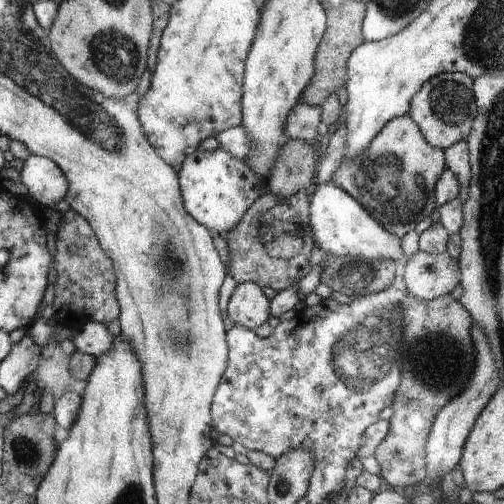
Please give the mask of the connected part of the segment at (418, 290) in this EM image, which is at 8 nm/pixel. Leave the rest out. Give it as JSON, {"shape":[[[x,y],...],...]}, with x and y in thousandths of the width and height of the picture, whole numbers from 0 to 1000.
{"shape":[[[829,498],[810,512],[800,550],[810,583],[855,597],[893,585],[915,560],[911,518],[887,500],[855,506]]]}

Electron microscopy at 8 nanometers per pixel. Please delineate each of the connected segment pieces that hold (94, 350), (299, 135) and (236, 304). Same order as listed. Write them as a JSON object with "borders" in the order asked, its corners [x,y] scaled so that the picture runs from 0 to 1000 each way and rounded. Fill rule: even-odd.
{"borders":[[[[190,637],[173,639],[161,657],[143,659],[139,675],[151,696],[190,712],[224,690],[224,667],[214,661],[210,647]]],[[[593,202],[573,226],[565,250],[565,270],[571,276],[599,276],[621,284],[629,268],[627,254],[637,240],[637,212]]],[[[498,560],[472,562],[452,599],[454,633],[502,657],[536,631],[534,599],[518,567]]]]}

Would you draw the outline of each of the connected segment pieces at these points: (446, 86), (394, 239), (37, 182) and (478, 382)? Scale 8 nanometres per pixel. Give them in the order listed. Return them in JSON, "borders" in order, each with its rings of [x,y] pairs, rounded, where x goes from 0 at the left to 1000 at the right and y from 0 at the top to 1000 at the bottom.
{"borders":[[[[881,143],[845,161],[837,175],[815,194],[810,222],[829,248],[853,290],[883,300],[891,290],[929,274],[937,240],[946,228],[946,202],[938,159],[923,143]]],[[[663,363],[623,365],[613,379],[613,442],[625,482],[655,506],[712,508],[732,514],[788,518],[800,512],[796,472],[766,456],[752,440]]],[[[58,308],[46,321],[40,349],[56,385],[93,413],[123,397],[137,377],[137,359],[121,331],[83,308]]],[[[948,645],[935,651],[935,669],[942,683],[944,726],[931,768],[913,786],[901,788],[861,827],[855,855],[845,883],[845,925],[865,944],[879,944],[893,937],[901,925],[909,925],[919,899],[919,885],[935,859],[937,847],[960,813],[976,784],[990,772],[990,742],[982,724],[970,675],[962,669],[958,655]]]]}

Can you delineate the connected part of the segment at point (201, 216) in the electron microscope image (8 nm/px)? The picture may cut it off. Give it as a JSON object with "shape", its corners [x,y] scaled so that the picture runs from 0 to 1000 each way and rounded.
{"shape":[[[437,292],[421,302],[389,298],[375,306],[353,343],[369,421],[423,466],[444,468],[468,452],[484,423],[526,379],[526,357],[488,319],[464,313]]]}

